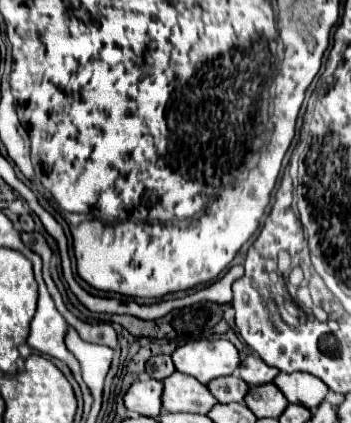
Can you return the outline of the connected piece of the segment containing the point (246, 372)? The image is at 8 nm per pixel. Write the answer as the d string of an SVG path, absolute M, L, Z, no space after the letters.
M251 354L247 356L241 366L239 366L239 376L243 376L243 380L249 386L261 386L261 384L269 384L275 380L275 376L279 374L277 368L265 364L259 356Z

